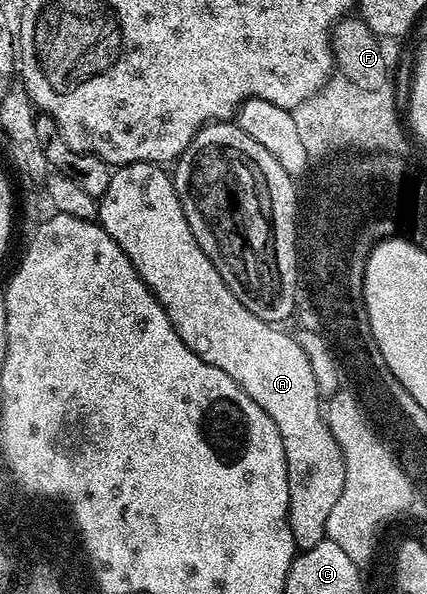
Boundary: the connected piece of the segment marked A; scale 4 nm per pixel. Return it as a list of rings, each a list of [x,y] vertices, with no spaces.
[[[132,162],[129,166],[116,167],[111,176],[111,184],[107,184],[107,192],[99,199],[97,208],[99,224],[109,233],[111,240],[115,240],[115,244],[119,244],[119,248],[123,248],[123,252],[131,260],[135,272],[139,272],[141,279],[147,283],[150,290],[153,291],[153,295],[159,300],[161,307],[167,312],[167,316],[171,320],[175,332],[179,332],[183,344],[187,344],[187,348],[191,348],[191,352],[195,352],[195,356],[207,360],[207,364],[215,364],[215,368],[219,368],[219,372],[227,372],[227,376],[231,376],[231,380],[235,380],[239,384],[239,388],[243,388],[243,392],[247,392],[247,396],[251,396],[251,400],[255,400],[255,404],[259,404],[259,408],[263,408],[263,412],[267,412],[267,416],[271,416],[275,428],[279,428],[289,473],[289,523],[291,524],[293,544],[298,551],[310,550],[315,548],[315,544],[326,541],[327,516],[331,515],[331,508],[338,503],[343,493],[345,472],[343,452],[323,417],[323,395],[317,389],[317,380],[315,372],[312,370],[311,360],[308,359],[300,344],[296,342],[292,333],[284,334],[280,325],[265,322],[259,316],[255,316],[255,312],[243,308],[243,304],[234,296],[231,288],[227,288],[227,284],[223,284],[223,276],[219,276],[215,264],[211,264],[211,260],[203,252],[203,248],[199,248],[199,244],[187,224],[187,216],[183,216],[183,208],[177,199],[172,177],[166,171],[164,174],[161,170],[164,169],[160,165],[151,162]]]

